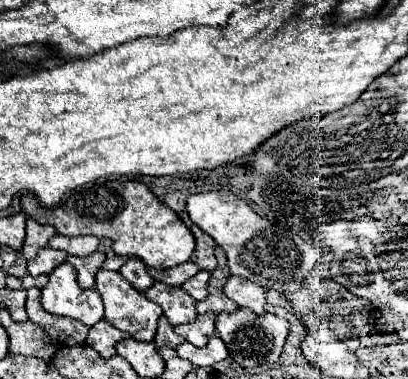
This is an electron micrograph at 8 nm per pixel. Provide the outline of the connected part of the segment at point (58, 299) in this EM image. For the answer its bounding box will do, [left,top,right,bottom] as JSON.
[42,262,104,326]

